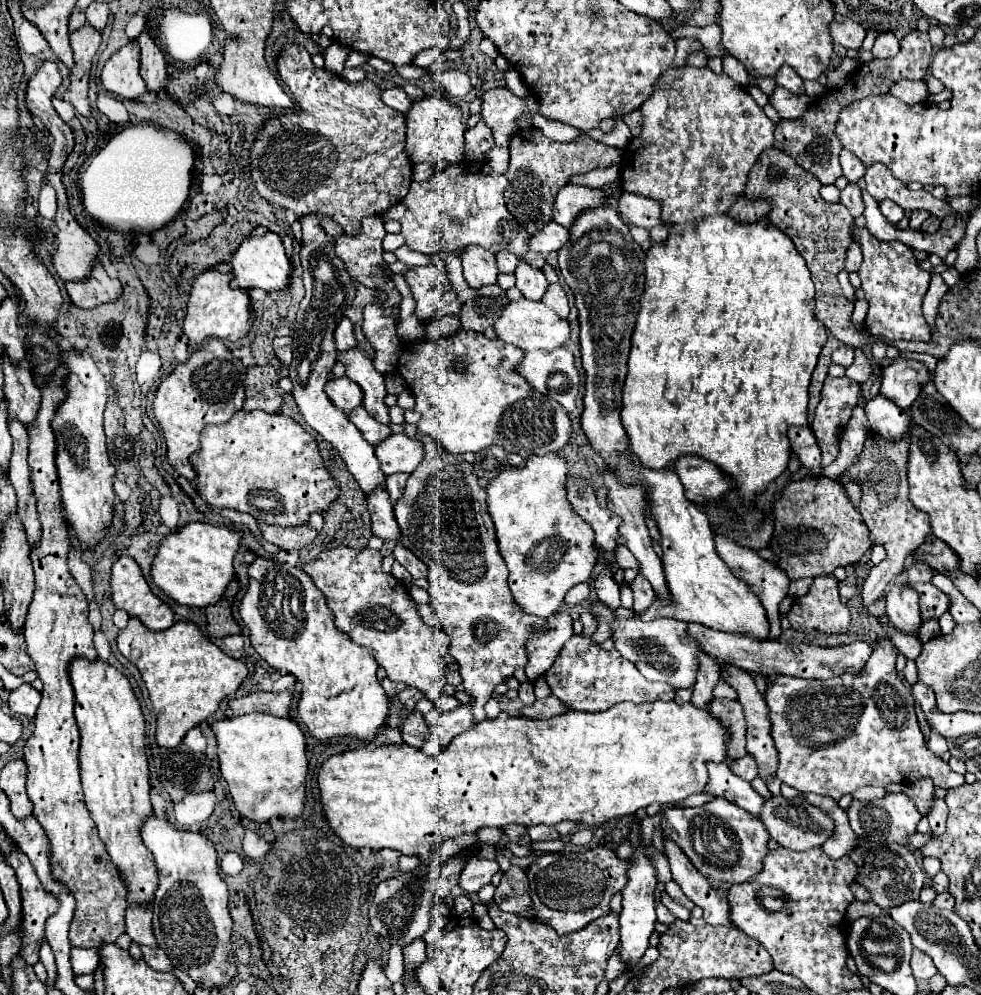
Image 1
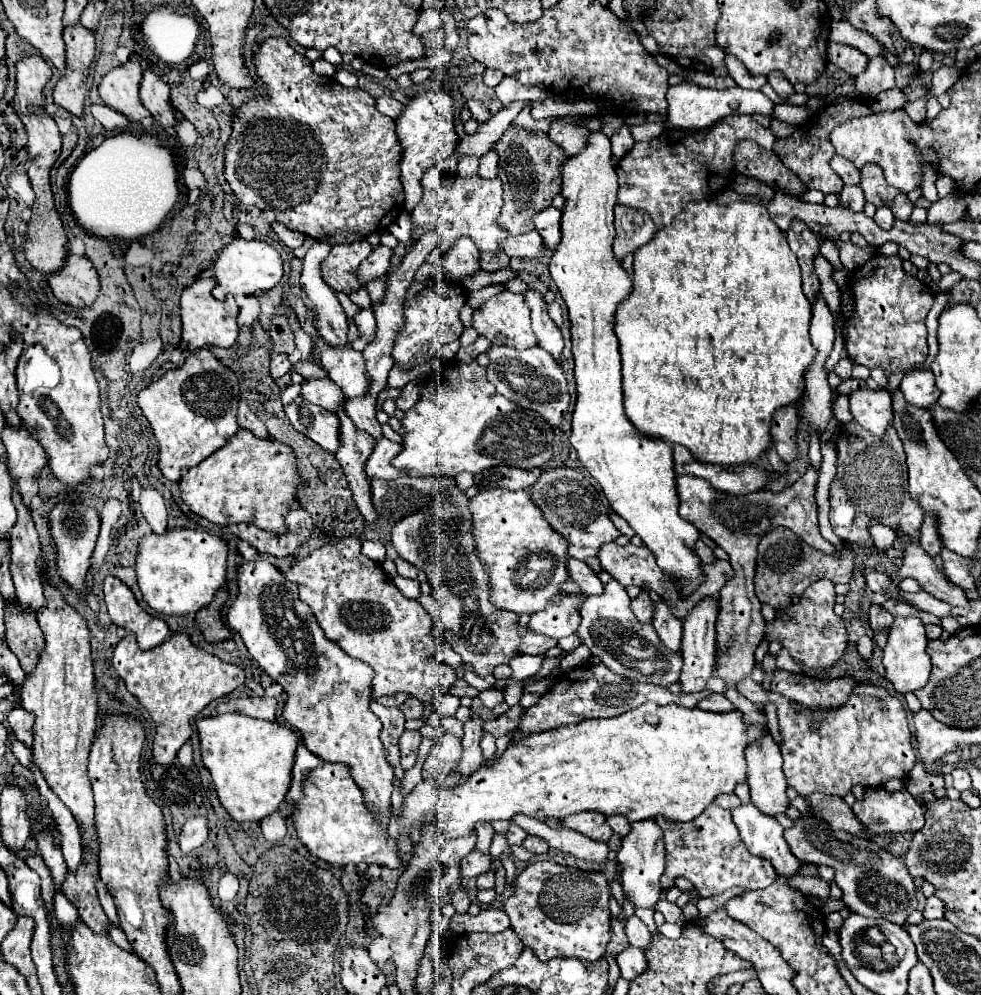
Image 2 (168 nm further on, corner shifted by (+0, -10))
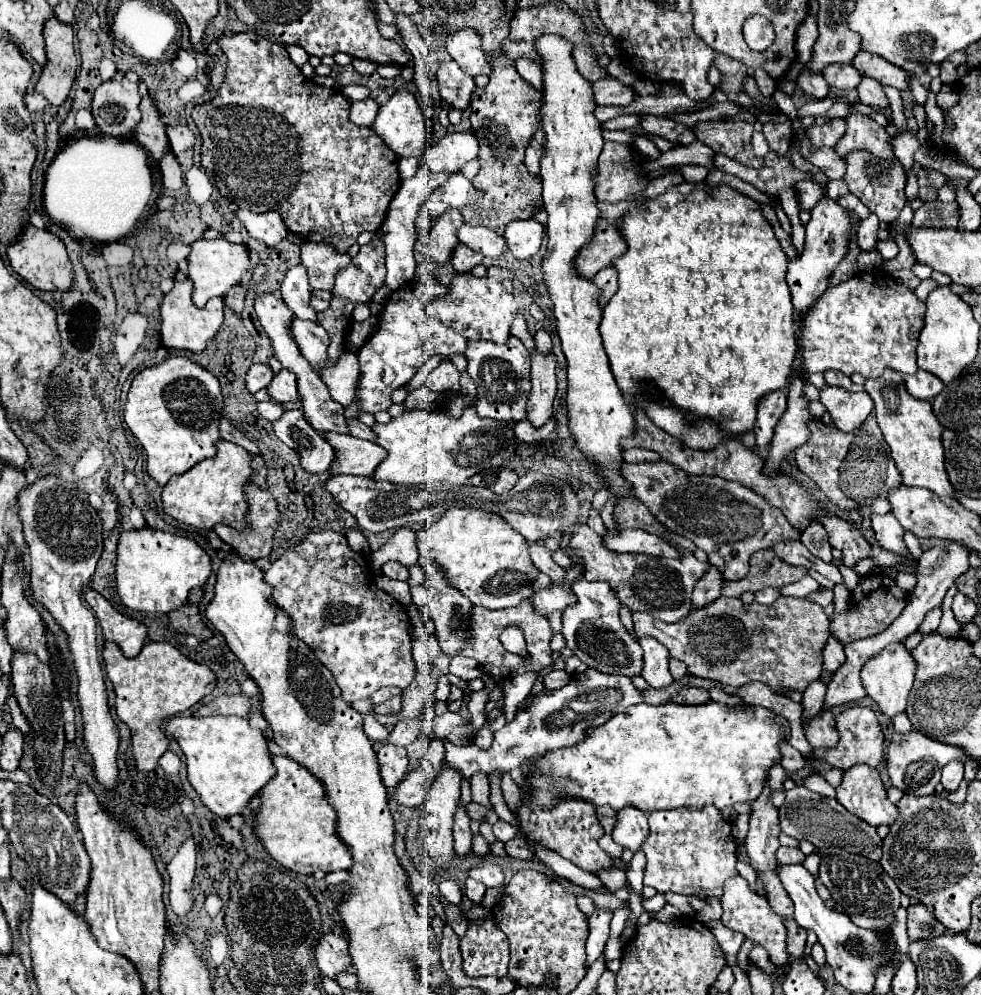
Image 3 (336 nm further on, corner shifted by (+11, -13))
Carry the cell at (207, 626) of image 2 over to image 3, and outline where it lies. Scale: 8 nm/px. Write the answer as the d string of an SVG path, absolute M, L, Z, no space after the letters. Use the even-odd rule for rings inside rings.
M192 589L190 597L188 597L188 603L182 609L178 609L178 611L168 613L170 625L178 633L184 633L184 635L190 633L198 641L206 641L206 639L212 637L212 631L206 627L206 623L200 617L200 601L202 601L202 595L204 595L202 589Z

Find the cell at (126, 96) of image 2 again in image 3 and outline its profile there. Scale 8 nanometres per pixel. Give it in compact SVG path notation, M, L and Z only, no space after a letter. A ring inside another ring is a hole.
M110 79L96 87L92 95L92 115L102 133L124 137L140 121L138 83L130 79Z

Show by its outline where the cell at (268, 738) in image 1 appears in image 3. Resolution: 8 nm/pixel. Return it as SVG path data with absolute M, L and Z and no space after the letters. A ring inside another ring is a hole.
M172 717L166 721L166 733L178 741L182 753L186 755L188 781L198 791L202 803L222 819L242 815L244 807L274 777L274 763L272 753L268 751L266 733L262 729L252 727L244 717Z

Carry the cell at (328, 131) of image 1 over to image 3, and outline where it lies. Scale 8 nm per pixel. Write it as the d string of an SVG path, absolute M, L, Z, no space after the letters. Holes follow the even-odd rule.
M238 33L238 35L226 35L218 39L224 55L228 57L228 69L226 69L226 79L218 91L218 95L204 103L204 105L196 105L192 111L192 117L202 133L202 167L208 171L210 181L218 187L218 191L230 201L236 203L238 207L250 209L254 213L266 213L266 211L278 211L284 219L284 225L290 233L298 235L302 241L314 241L314 243L330 243L336 251L346 253L358 239L358 235L362 231L378 231L384 223L386 211L390 201L394 199L396 191L400 189L400 173L398 173L398 157L392 149L386 147L386 143L382 141L382 137L370 127L358 127L356 123L350 123L350 101L348 97L344 97L338 89L330 89L330 87L322 87L318 83L314 83L312 79L306 79L300 71L300 67L296 67L290 61L290 55L286 51L284 45L280 43L272 43L256 33Z

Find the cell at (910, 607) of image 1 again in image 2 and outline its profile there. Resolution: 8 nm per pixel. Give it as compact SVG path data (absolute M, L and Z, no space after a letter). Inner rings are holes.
M895 618L889 630L887 646L883 648L883 666L885 666L885 678L893 684L897 694L915 692L927 684L931 662L925 652L925 646L927 646L925 626L919 618Z

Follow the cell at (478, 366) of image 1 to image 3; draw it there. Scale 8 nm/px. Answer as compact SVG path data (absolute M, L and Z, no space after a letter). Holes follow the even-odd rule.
M470 405L462 411L460 417L450 417L446 411L404 411L400 417L392 419L388 425L374 425L378 435L376 443L388 451L388 457L374 471L374 479L392 481L400 485L424 485L436 481L448 481L452 485L464 485L480 469L502 467L504 461L514 459L520 447L520 441L514 437L514 429L506 421L478 417L476 409Z

